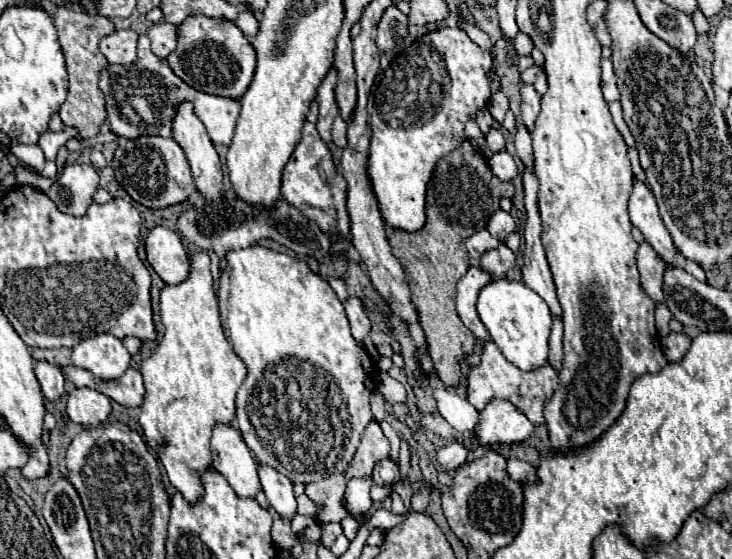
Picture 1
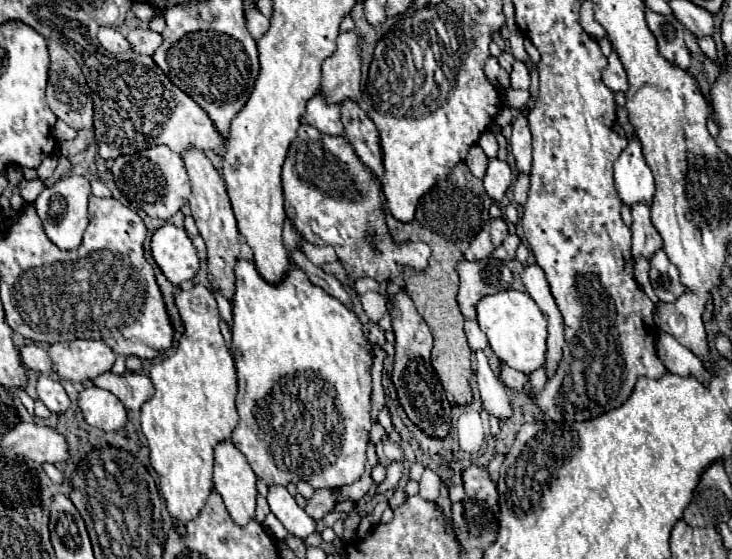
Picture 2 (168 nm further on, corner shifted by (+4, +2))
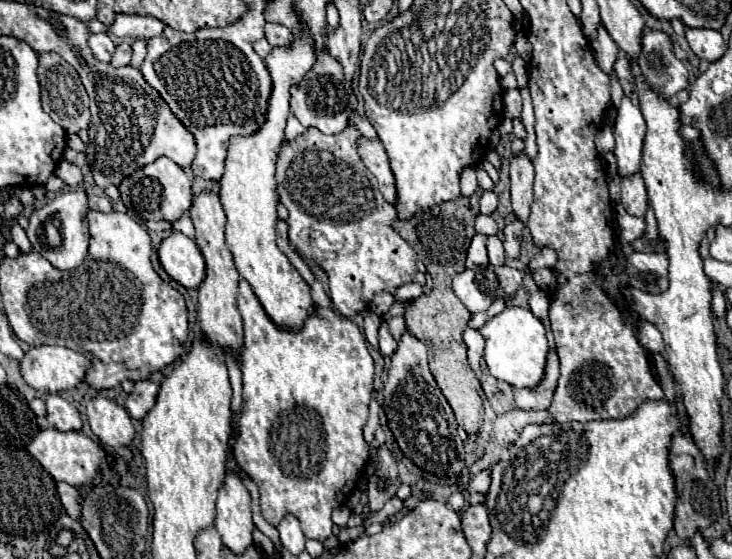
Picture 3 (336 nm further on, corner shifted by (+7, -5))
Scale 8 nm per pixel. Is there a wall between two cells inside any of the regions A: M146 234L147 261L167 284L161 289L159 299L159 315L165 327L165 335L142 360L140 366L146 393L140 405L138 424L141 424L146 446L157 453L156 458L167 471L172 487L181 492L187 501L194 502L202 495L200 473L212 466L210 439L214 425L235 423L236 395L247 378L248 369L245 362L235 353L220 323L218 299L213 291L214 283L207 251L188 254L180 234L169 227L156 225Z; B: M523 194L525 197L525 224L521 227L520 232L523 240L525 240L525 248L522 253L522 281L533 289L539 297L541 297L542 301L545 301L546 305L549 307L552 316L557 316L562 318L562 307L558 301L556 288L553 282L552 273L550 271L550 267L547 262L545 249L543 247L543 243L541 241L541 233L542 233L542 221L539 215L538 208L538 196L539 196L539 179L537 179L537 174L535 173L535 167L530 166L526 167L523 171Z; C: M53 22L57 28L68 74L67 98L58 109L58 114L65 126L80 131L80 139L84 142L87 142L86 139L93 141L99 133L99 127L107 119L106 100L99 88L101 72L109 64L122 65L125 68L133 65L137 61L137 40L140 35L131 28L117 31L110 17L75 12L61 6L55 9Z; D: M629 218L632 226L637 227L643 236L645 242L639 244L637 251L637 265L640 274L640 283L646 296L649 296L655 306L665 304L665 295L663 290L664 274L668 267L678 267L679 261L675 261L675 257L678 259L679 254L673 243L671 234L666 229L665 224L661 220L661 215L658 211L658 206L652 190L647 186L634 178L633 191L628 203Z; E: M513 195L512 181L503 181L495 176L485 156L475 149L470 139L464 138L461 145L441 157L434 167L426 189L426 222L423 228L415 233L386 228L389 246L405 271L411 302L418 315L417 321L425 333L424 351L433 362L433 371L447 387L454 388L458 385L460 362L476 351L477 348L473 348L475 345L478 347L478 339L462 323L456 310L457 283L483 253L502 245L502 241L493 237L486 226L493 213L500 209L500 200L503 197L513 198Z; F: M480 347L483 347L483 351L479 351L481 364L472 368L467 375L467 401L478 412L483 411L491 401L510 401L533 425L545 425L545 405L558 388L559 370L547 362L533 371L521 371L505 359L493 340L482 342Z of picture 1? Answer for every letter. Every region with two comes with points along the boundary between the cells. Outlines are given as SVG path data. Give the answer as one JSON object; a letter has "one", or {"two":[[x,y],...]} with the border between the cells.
{"A":{"two":[[188,254],[188,275],[176,284],[167,285]]},"B":"one","C":{"two":[[115,29],[99,42],[100,52],[109,63]]},"D":{"two":[[645,242],[653,249],[656,256],[666,267]]},"E":{"two":[[485,228],[481,227],[473,232],[463,242],[469,258],[473,262]]},"F":"one"}

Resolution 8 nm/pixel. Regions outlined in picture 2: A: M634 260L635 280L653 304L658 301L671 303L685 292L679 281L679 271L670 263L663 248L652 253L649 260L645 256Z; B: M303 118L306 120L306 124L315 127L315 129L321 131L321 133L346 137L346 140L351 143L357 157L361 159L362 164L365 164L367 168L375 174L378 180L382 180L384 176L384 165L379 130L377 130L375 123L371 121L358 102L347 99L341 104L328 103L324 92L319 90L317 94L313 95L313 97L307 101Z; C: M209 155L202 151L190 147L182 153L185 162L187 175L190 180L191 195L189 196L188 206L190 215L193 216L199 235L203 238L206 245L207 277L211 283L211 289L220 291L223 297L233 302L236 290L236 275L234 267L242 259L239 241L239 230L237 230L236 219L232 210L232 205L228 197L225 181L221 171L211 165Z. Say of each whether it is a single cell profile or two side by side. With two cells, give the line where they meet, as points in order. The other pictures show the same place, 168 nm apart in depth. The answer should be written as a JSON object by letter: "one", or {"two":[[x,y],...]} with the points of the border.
{"A":{"two":[[648,260],[650,285],[659,300]]},"B":{"two":[[341,104],[340,121],[344,135]]},"C":"one"}

